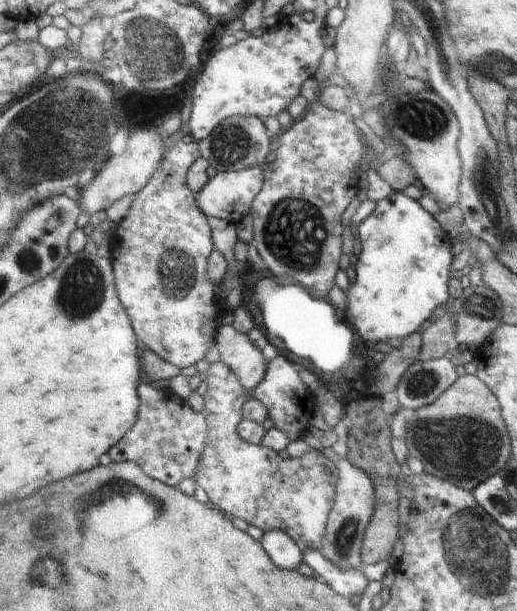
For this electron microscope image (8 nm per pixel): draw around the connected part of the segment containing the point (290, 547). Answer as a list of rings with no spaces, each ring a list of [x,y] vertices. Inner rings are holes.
[[[265,532],[261,542],[265,542],[265,550],[269,550],[269,558],[273,558],[277,566],[293,570],[302,563],[302,550],[285,532]]]

